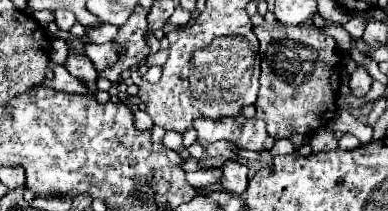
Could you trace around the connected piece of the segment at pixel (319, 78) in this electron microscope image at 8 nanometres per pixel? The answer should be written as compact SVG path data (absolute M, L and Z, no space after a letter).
M262 23L254 27L260 41L260 93L256 103L256 117L268 127L268 133L276 139L284 139L290 131L300 135L312 135L324 127L330 117L326 115L326 101L334 99L340 87L338 67L342 57L336 51L336 41L316 29L280 27Z

